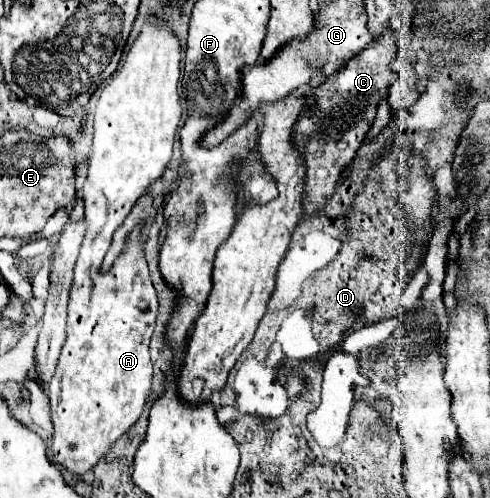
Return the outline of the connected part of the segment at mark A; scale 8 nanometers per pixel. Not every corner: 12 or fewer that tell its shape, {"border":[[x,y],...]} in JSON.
{"border":[[151,17],[95,109],[87,231],[47,385],[79,477],[139,419],[157,317],[141,227],[181,125]]}

